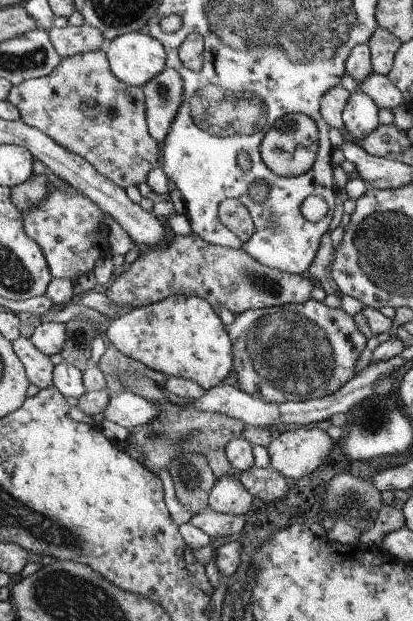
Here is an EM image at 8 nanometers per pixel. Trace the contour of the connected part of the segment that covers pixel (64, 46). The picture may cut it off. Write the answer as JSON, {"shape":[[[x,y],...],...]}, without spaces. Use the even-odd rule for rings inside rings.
{"shape":[[[65,26],[65,28],[51,27],[47,30],[49,42],[55,48],[61,59],[74,56],[75,54],[84,54],[90,51],[104,49],[105,38],[101,32],[93,26]]]}

